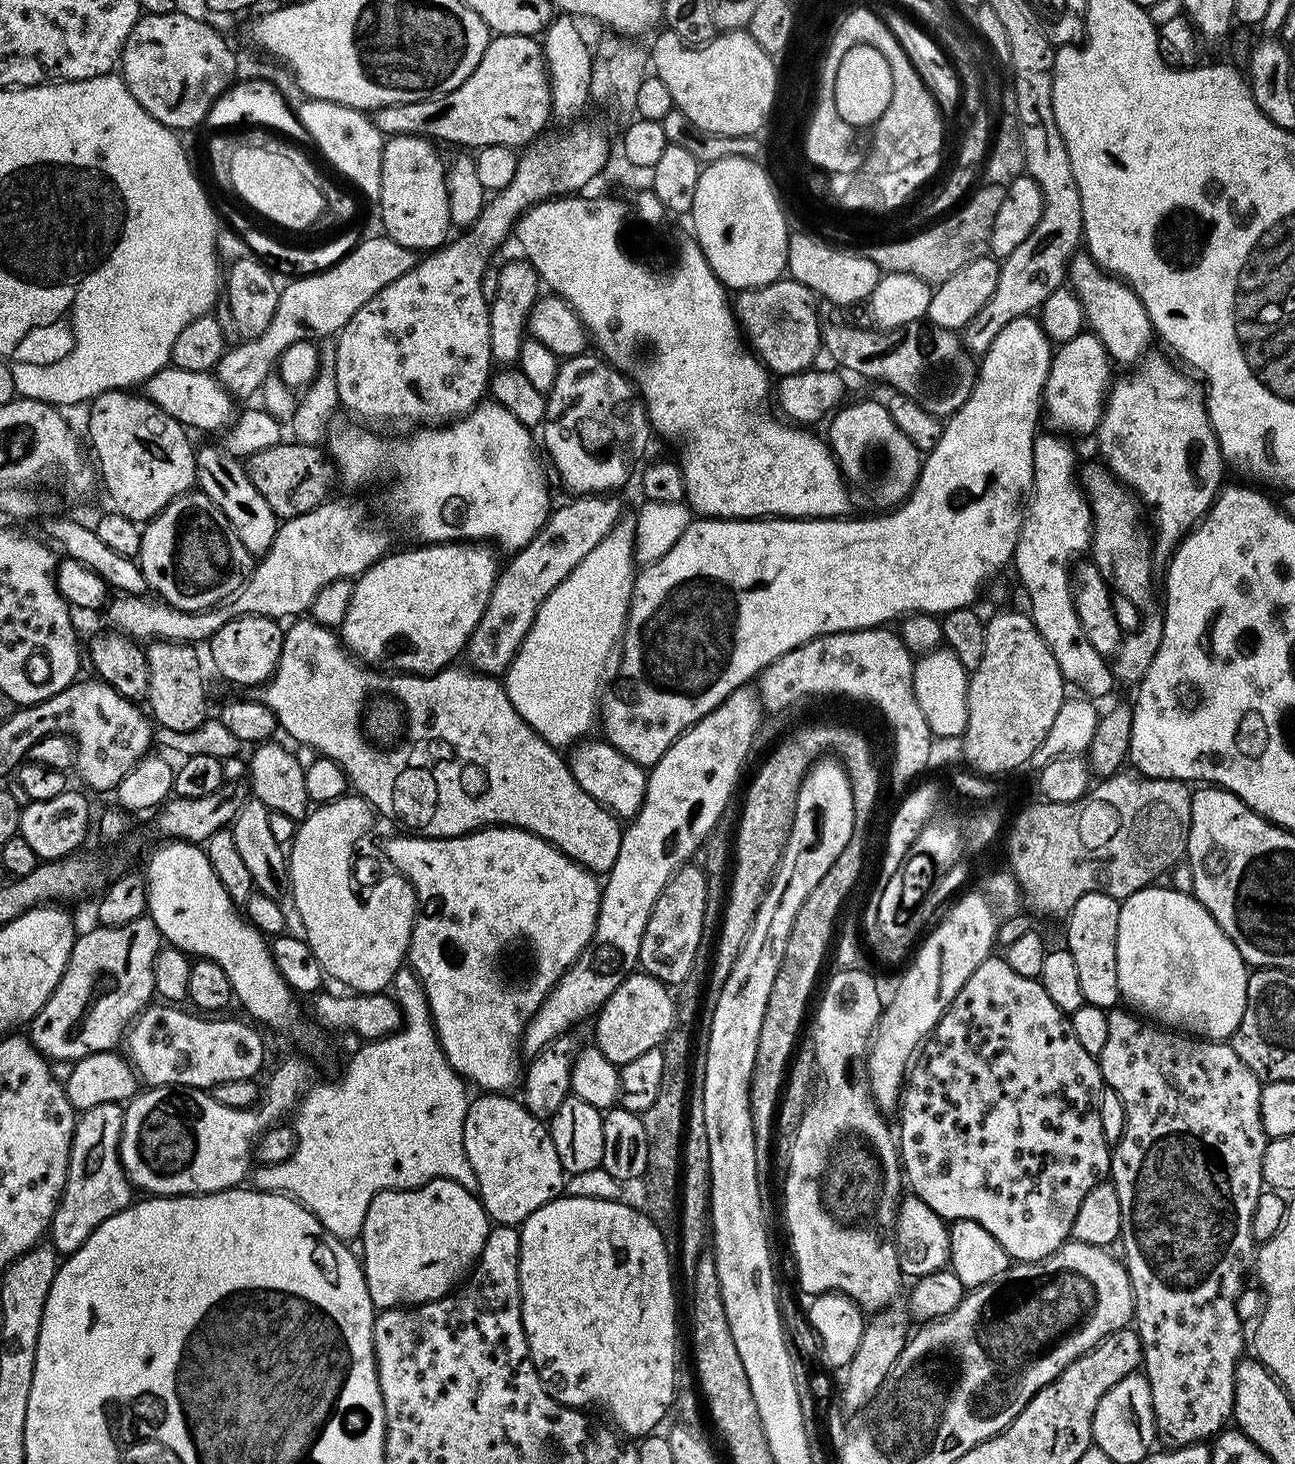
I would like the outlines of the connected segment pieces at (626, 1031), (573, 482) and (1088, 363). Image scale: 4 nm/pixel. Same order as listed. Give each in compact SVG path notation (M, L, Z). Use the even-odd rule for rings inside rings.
M652 974L640 975L626 977L594 1017L594 1046L617 1066L633 1062L634 1058L641 1057L646 1050L660 1048L670 1030L676 1027L676 1000L673 993L672 996L668 993L664 985L667 983Z
M581 354L567 357L559 365L553 386L546 393L544 405L544 448L564 483L564 488L573 497L593 494L612 494L628 480L632 467L648 448L650 425L643 399L633 381L619 368L599 355Z
M1091 330L1079 332L1070 342L1059 345L1053 351L1052 365L1048 371L1049 381L1056 380L1056 428L1055 431L1060 434L1069 434L1073 432L1076 436L1084 436L1087 432L1095 433L1100 426L1100 418L1106 403L1106 397L1110 391L1110 385L1113 383L1112 376L1113 361L1108 352L1104 349L1104 343L1096 337L1096 333Z

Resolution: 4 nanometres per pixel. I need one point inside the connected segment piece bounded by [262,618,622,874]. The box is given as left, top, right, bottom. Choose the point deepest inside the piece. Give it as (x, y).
(447, 754)

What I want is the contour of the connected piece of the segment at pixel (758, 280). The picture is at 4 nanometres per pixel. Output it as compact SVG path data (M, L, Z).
M724 156L701 169L697 189L694 190L694 206L690 213L694 238L720 283L727 289L734 288L736 292L757 289L775 282L783 277L787 269L790 227L775 185L767 169L763 168L742 156Z

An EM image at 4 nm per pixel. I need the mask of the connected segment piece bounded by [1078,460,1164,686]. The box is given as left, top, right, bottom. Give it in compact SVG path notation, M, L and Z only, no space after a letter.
M1100 460L1084 463L1079 467L1078 479L1084 489L1092 514L1092 542L1089 544L1091 563L1110 588L1126 596L1141 612L1140 630L1127 635L1121 643L1110 667L1117 683L1139 685L1146 670L1150 668L1154 654L1162 642L1164 619L1161 613L1147 614L1154 602L1152 592L1152 564L1154 565L1154 542L1147 527L1138 529L1137 497L1112 475L1106 464Z

